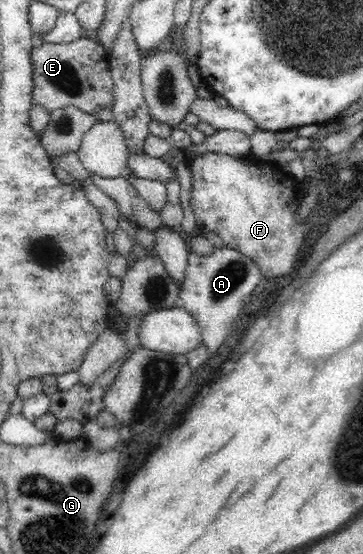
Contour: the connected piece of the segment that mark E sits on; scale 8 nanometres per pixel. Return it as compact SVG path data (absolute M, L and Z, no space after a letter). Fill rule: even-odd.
M91 35L71 41L67 44L34 44L30 53L32 62L32 105L44 108L48 115L53 111L69 108L78 108L80 112L92 114L98 107L113 107L112 103L112 76L109 69L109 60L104 56L104 48Z

